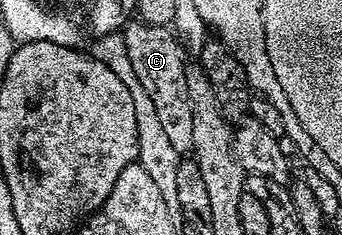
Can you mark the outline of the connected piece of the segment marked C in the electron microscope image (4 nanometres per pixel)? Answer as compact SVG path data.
M147 21L127 22L122 28L122 36L134 74L153 102L170 145L174 146L178 155L189 154L193 147L194 121L186 89L186 51L181 40L168 27L159 27Z

